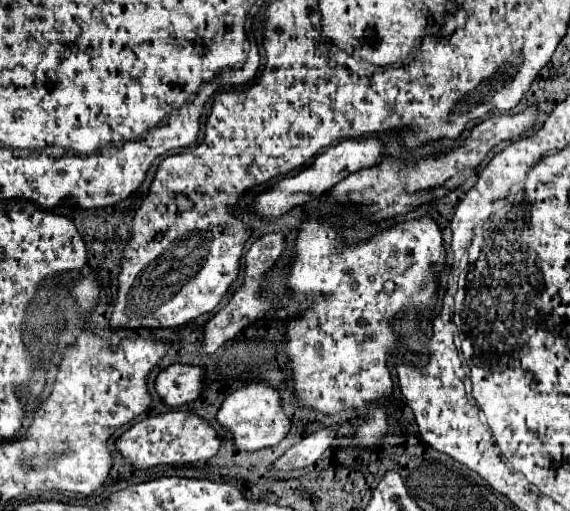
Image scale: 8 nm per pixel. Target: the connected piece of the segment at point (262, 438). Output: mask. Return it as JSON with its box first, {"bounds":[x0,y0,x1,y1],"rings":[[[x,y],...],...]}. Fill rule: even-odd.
{"bounds":[215,384,291,452],"rings":[[[249,384],[229,394],[215,418],[217,422],[221,422],[223,430],[231,434],[231,440],[237,446],[237,450],[243,450],[243,452],[255,452],[255,450],[279,444],[291,426],[291,420],[285,416],[279,404],[279,392],[265,384]]]}

